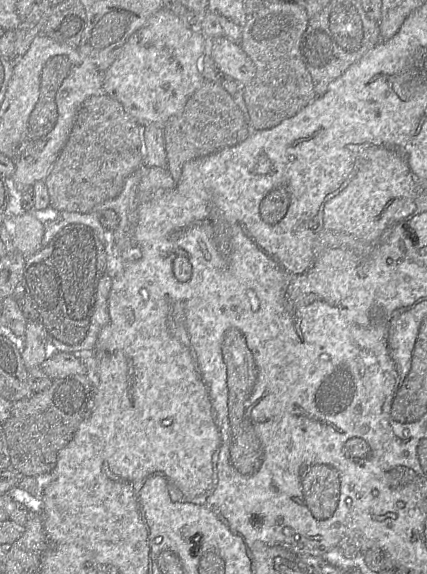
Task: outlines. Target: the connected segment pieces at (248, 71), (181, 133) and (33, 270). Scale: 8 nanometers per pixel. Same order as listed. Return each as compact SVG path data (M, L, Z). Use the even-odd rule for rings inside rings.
M225 36L215 38L210 43L210 56L220 71L239 82L249 84L256 74L251 58L244 52L239 43L230 41Z
M205 80L188 99L183 111L167 120L163 131L167 169L177 182L185 163L242 143L249 137L252 128L233 97L219 82Z
M69 224L48 245L24 259L21 286L39 312L47 334L69 345L82 341L89 329L98 282L106 274L104 234L96 234L83 224Z

